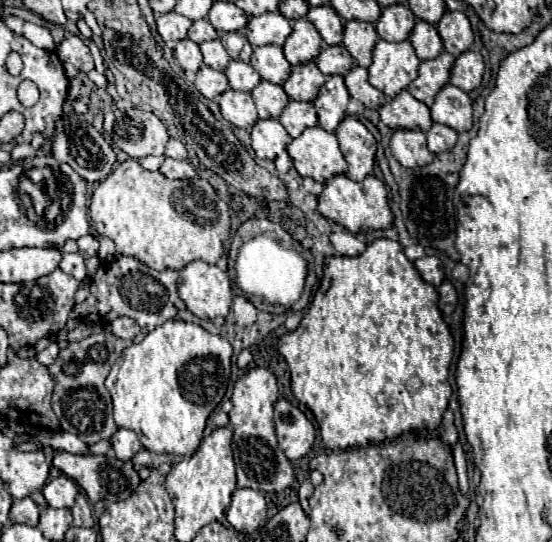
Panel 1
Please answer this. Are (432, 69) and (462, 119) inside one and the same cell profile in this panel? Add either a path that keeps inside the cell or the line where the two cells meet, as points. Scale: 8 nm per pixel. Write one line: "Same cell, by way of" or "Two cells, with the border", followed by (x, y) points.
Two cells, with the border (430, 107), (434, 103), (436, 94), (438, 94), (438, 92), (447, 83), (449, 83)

